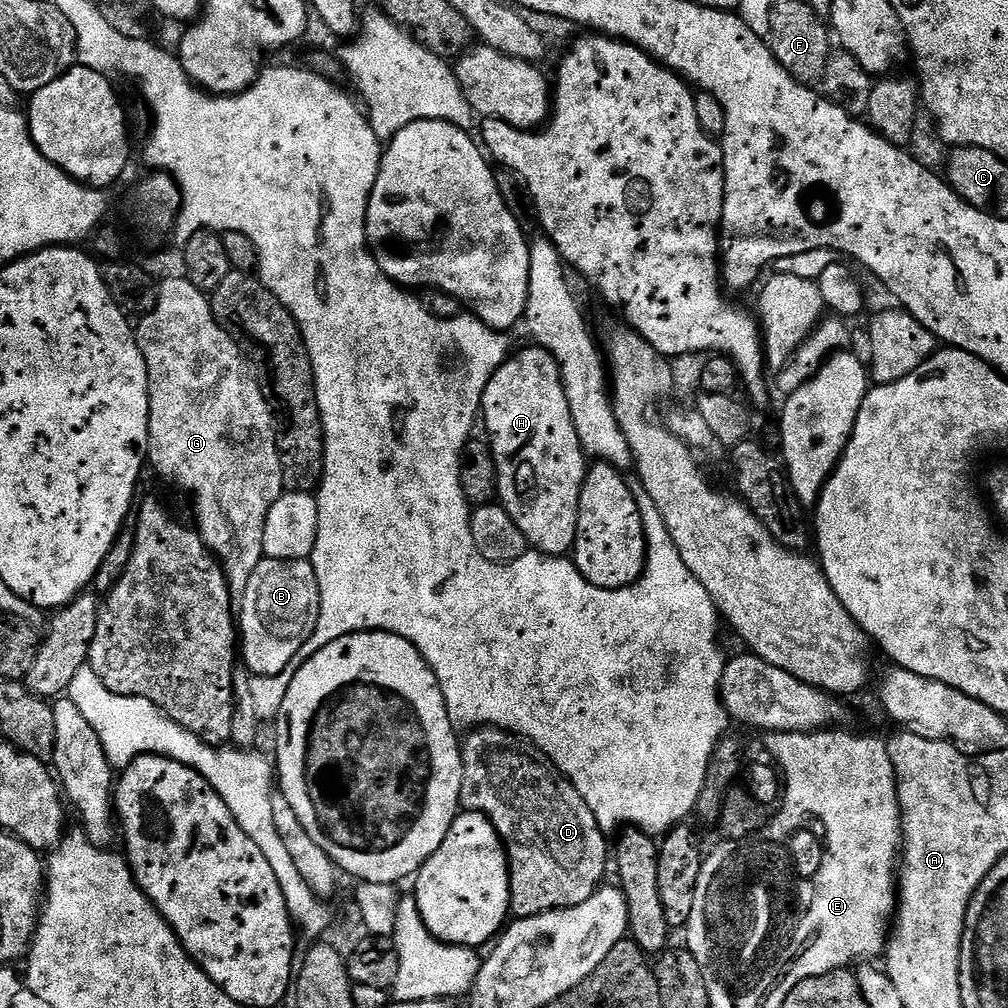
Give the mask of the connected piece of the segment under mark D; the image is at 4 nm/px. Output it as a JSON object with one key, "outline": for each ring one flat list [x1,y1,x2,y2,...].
{"outline":[[480,726,472,732,468,737,463,737,460,757,462,758,462,790,460,791,461,805,469,812,480,812,494,826,494,830,498,830,500,840,504,844,504,850,508,853,508,874,510,880,510,912,513,917,537,916,543,912,549,912,555,908,573,908,582,902,586,902,586,898,590,898,596,893,596,889,605,883,604,867,610,864,610,844,607,844,606,834,598,826,598,822,594,818,594,814,590,810,590,806,586,806,586,802,582,798,582,794,578,794,578,790,574,790,574,786,557,770,546,758,546,754,542,754,535,748,533,744,527,740,513,736,511,732,504,731,503,728,493,728,491,726]]}

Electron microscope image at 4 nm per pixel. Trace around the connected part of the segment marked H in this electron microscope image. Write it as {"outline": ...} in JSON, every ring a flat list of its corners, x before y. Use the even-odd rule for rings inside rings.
{"outline":[[531,346,524,348,520,353,509,355,504,361,504,365,489,378,487,386,484,387,482,397,482,428,488,431,486,435,487,443,492,450,494,466,496,467,496,490,499,503,510,514,514,520,514,526,522,530,522,534,528,539,529,545,535,551,543,552,546,556,567,557,576,547,576,531,578,530,578,514,580,513,580,495,582,494,582,485,584,477,588,475,589,465,586,463,586,455,580,448,578,434,574,430,574,422,570,418,570,406,566,402,566,390,560,377,560,363,555,360,544,348]]}

